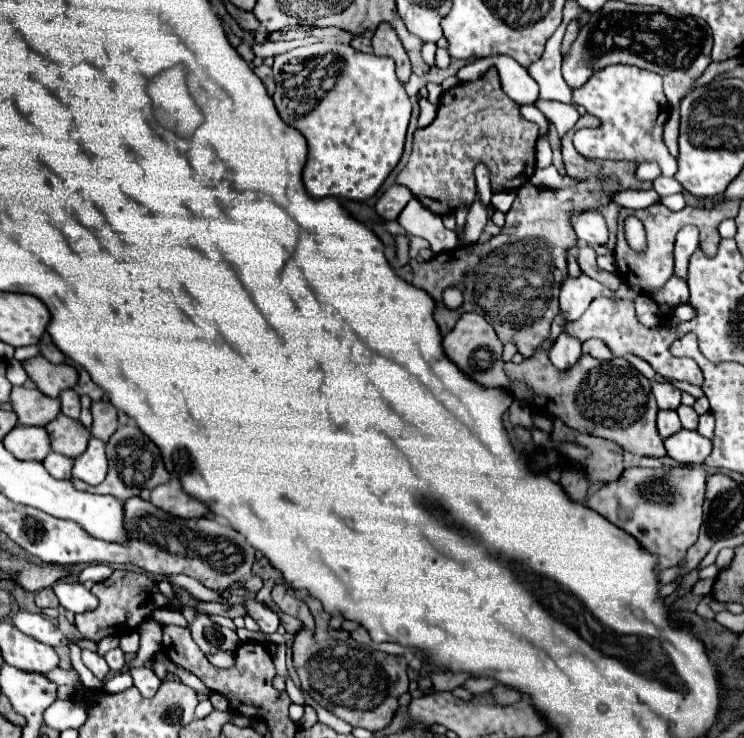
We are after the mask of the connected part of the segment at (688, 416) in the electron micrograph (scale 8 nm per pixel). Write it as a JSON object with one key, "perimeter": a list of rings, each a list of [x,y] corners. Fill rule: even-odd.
{"perimeter":[[[680,405],[676,411],[680,415],[680,421],[682,421],[682,427],[684,429],[696,429],[698,427],[698,413],[692,407]]]}

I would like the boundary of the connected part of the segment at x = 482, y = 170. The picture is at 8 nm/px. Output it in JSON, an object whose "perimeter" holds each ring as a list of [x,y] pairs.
{"perimeter":[[[480,163],[474,170],[477,191],[480,195],[480,200],[483,203],[490,203],[491,201],[491,186],[490,186],[490,172],[487,167]]]}

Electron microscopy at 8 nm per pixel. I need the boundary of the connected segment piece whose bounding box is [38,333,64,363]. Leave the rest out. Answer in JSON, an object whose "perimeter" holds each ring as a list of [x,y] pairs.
{"perimeter":[[[44,333],[42,335],[42,339],[40,339],[40,353],[46,357],[46,359],[50,359],[52,363],[62,363],[64,361],[64,355],[58,351],[58,347],[52,343],[52,339],[50,339],[50,335],[48,333]]]}

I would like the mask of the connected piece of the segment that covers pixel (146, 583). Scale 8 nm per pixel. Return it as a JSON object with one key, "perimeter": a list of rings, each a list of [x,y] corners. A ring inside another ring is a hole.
{"perimeter":[[[114,571],[108,579],[96,583],[92,587],[92,595],[98,597],[100,605],[92,613],[76,615],[76,629],[84,639],[100,641],[106,635],[124,635],[136,629],[148,611],[152,611],[158,603],[150,603],[150,593],[154,591],[154,581],[146,573],[130,573],[130,571]],[[150,605],[150,609],[148,609]]]}

